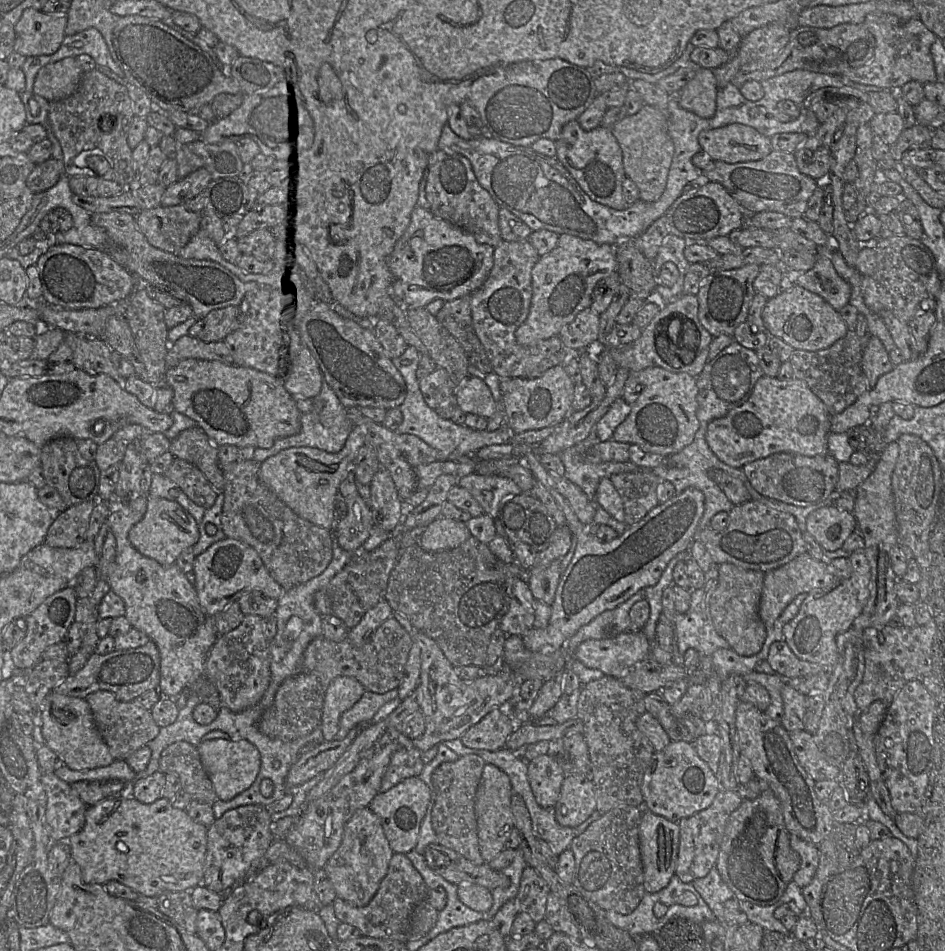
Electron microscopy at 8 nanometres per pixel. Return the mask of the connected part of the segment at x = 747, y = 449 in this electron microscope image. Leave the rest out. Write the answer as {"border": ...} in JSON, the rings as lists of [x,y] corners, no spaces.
{"border":[[[763,375],[745,403],[709,423],[706,442],[721,462],[733,468],[742,468],[776,453],[809,457],[825,455],[829,453],[830,417],[824,403],[805,381],[795,378],[779,380]]]}

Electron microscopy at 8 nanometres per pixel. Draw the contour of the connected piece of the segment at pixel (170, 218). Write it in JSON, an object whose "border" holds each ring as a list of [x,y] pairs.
{"border":[[[182,204],[140,210],[134,218],[150,245],[174,254],[201,226],[201,213],[189,211]]]}

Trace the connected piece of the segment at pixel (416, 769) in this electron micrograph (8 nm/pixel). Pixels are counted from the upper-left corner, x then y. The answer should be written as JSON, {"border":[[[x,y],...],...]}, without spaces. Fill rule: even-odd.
{"border":[[[416,747],[407,749],[398,748],[390,758],[390,763],[382,778],[380,792],[385,792],[401,780],[419,776],[423,770],[424,763],[421,758],[421,751]]]}

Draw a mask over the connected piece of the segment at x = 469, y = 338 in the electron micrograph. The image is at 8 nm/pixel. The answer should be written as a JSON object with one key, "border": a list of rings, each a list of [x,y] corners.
{"border":[[[471,295],[446,301],[435,317],[460,343],[470,365],[477,367],[486,375],[493,372],[493,367],[473,326]]]}

